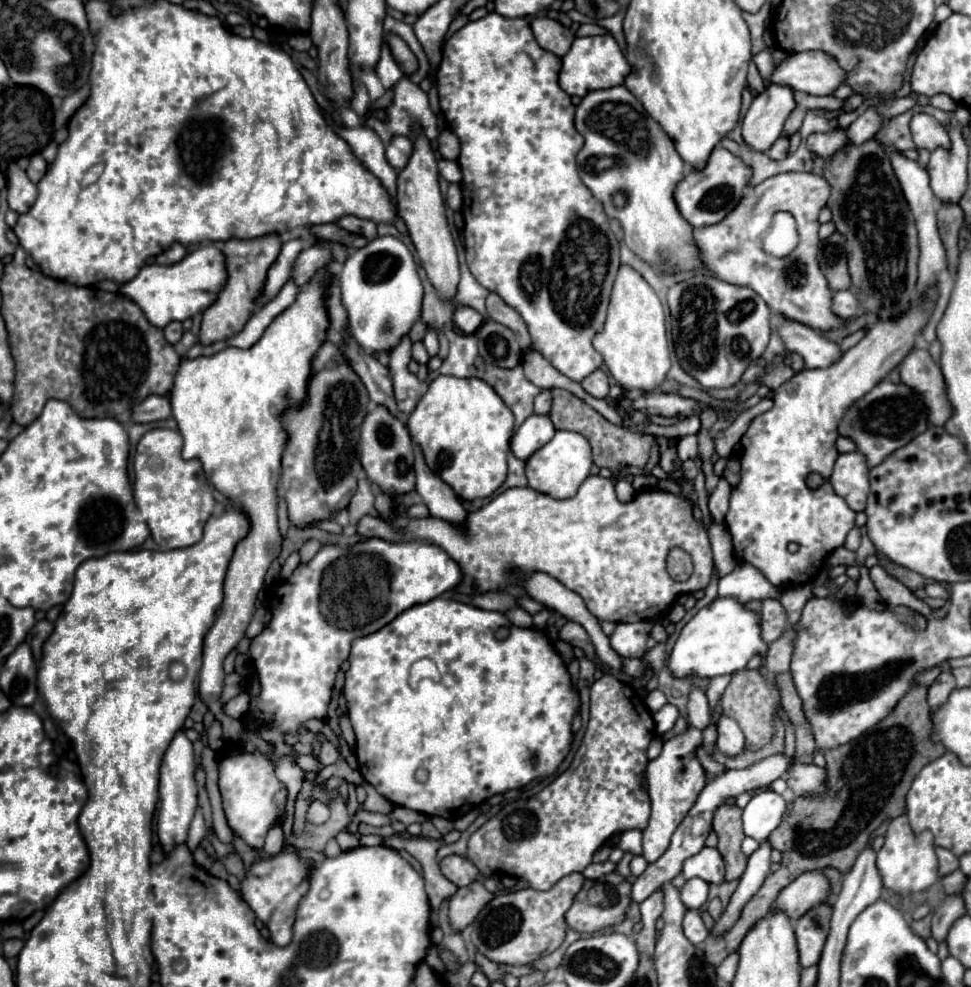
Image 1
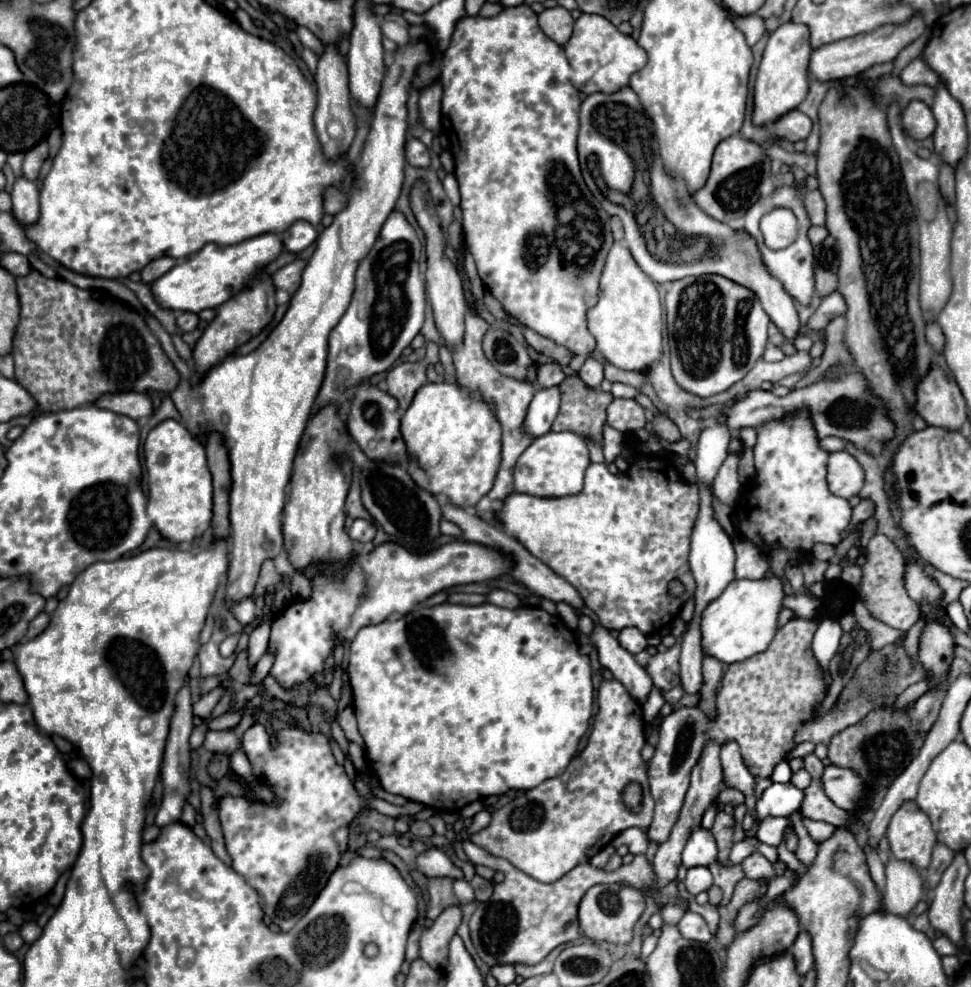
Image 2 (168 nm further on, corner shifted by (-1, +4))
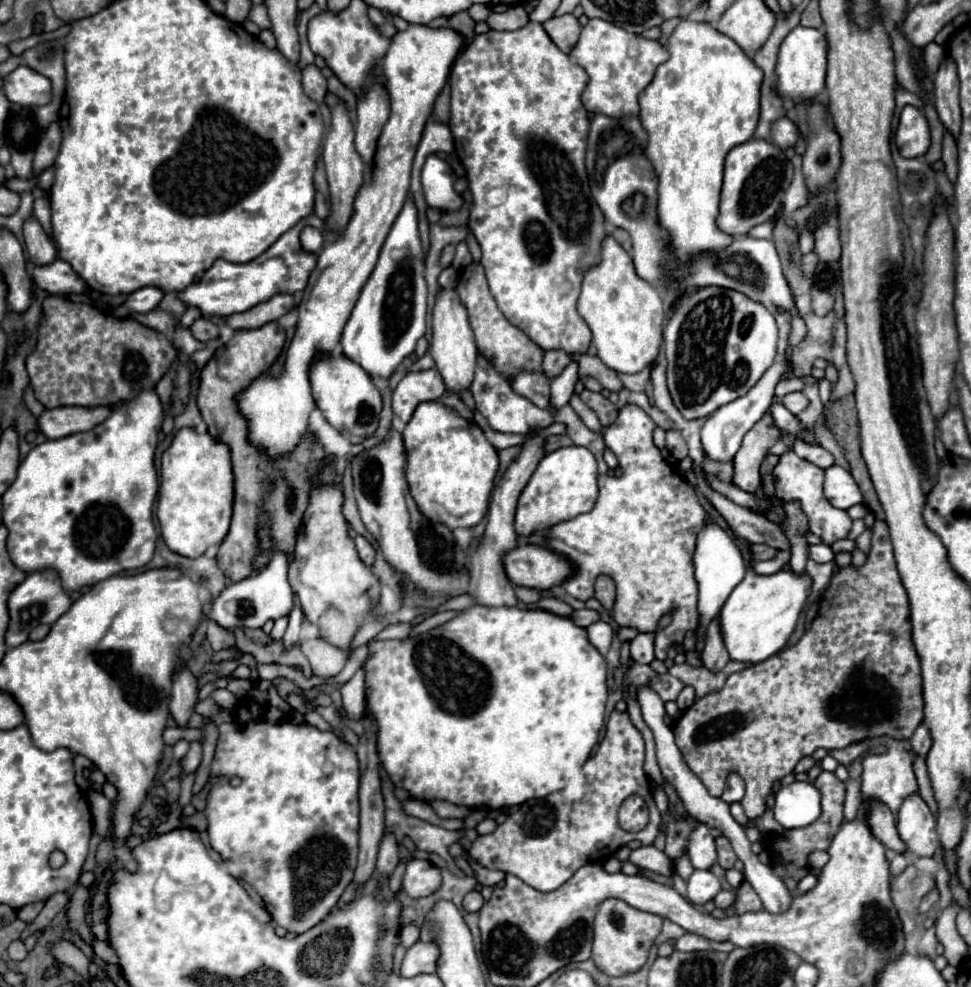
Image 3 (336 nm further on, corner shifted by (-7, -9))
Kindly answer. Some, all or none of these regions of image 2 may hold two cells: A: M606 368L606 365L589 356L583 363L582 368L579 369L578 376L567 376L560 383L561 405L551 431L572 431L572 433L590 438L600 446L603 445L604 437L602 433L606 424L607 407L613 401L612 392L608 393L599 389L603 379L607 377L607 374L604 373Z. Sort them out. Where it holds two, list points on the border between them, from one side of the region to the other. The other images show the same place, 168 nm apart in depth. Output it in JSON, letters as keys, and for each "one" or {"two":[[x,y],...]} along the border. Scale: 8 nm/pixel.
{"A":{"two":[[576,376],[589,386],[598,388]]}}

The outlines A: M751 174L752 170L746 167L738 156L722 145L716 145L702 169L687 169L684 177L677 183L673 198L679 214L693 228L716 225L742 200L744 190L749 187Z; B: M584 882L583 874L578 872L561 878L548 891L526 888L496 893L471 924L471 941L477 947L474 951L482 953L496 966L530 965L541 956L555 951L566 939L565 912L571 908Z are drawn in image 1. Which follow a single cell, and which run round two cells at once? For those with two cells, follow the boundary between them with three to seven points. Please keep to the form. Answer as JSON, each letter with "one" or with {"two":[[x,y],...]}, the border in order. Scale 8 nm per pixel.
{"A":"one","B":"one"}

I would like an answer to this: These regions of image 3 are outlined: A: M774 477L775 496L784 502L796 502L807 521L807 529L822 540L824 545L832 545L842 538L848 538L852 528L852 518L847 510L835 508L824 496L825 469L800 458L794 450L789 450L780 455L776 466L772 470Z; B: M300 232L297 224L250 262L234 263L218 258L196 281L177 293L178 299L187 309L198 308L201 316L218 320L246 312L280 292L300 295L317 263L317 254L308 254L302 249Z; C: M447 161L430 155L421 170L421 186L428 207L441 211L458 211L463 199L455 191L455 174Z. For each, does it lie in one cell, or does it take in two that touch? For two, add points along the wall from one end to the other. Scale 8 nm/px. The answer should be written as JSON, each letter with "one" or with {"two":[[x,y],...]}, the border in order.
{"A":"one","B":"one","C":"one"}

